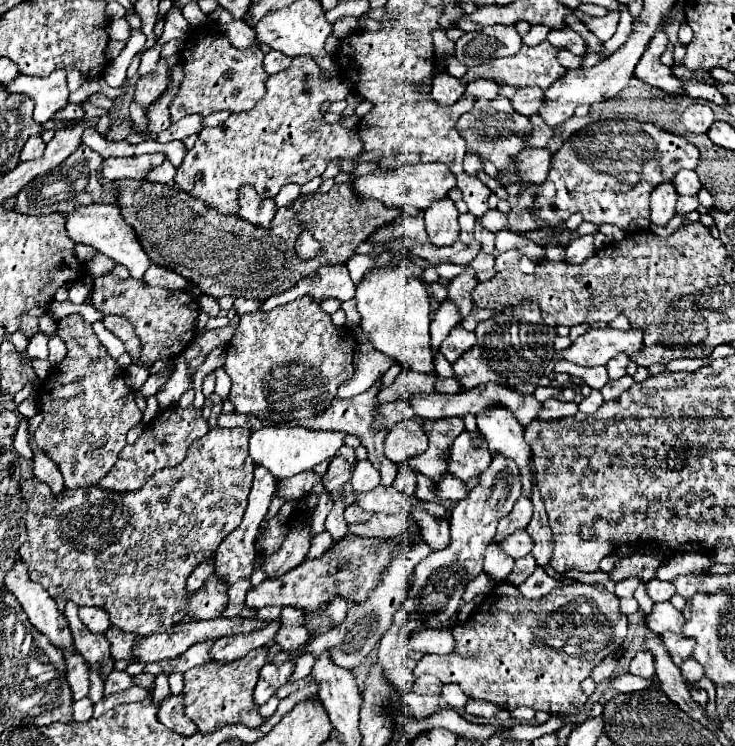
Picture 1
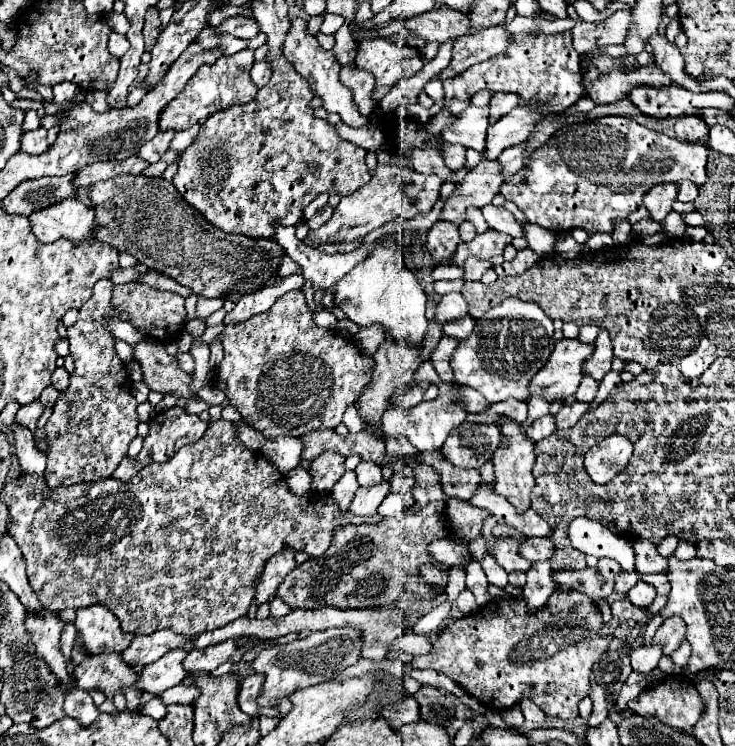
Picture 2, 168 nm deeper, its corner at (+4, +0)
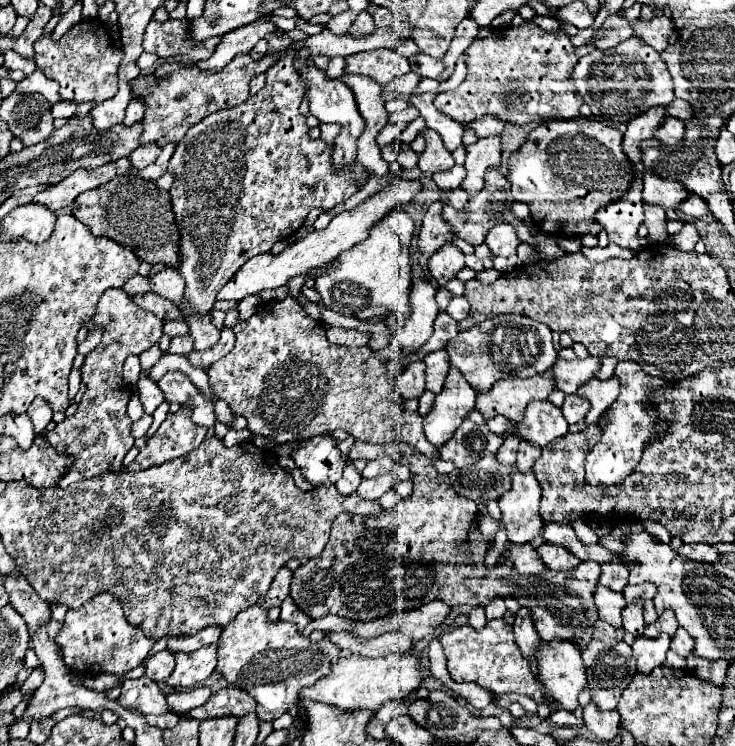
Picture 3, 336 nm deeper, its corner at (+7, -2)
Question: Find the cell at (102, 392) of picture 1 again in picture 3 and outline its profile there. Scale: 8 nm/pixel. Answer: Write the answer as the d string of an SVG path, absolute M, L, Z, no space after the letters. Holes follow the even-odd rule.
M107 289L101 295L93 321L97 327L101 327L103 337L81 365L81 379L87 387L83 399L71 417L65 417L45 435L45 439L55 447L59 455L71 455L75 459L63 479L59 479L57 483L63 489L79 479L119 471L123 467L123 457L135 441L131 435L133 421L127 417L127 405L133 391L121 379L123 361L127 355L139 353L137 347L149 349L163 335L163 323L149 311L143 311L141 307L131 303L129 295L123 289Z

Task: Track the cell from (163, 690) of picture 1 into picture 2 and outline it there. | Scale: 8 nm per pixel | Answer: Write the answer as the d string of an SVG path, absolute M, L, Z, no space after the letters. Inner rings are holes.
M156 697L156 699L152 699L150 703L146 703L146 707L142 709L142 713L146 713L148 717L152 717L152 719L160 721L160 719L166 715L166 705L162 703L162 699L160 699L160 697Z

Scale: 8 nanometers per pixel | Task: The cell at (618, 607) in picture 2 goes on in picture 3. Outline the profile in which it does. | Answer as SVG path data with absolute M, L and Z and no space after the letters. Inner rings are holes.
M599 585L595 589L595 605L599 609L599 619L603 619L605 623L613 625L613 627L623 627L623 609L627 605L625 597L621 593L615 593L603 585Z

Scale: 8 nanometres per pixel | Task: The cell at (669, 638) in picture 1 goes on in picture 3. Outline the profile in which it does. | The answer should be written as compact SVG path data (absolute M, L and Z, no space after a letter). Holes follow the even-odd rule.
M665 611L665 613L659 617L657 625L659 625L659 627L661 627L661 631L663 631L663 633L667 633L669 637L673 637L673 635L675 635L675 631L677 631L677 627L679 627L673 611Z

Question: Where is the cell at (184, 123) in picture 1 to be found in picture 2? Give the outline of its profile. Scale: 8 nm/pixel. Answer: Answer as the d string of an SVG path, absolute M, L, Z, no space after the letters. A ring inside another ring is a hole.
M158 131L152 141L148 141L146 145L142 145L142 149L140 149L138 155L140 155L144 161L148 161L148 163L156 163L156 161L166 153L172 137L174 137L174 131L164 131L164 133Z

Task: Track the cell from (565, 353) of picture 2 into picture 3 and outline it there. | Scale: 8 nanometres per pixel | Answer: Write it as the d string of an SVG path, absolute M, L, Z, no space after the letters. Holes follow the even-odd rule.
M553 369L539 373L531 379L501 379L489 393L479 393L475 409L483 413L485 419L493 415L503 415L511 421L521 421L529 401L547 401L555 389Z

